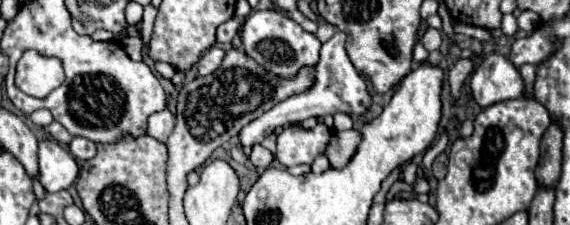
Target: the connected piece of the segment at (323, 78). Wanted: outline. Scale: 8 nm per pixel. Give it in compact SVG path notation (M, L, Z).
M336 31L332 39L322 43L320 51L320 61L316 65L316 83L312 89L300 95L292 95L286 101L278 103L270 111L262 113L258 119L248 123L240 133L238 133L238 143L242 147L254 147L256 143L262 143L270 133L274 133L276 127L282 127L286 123L298 123L308 117L326 117L334 113L348 113L348 115L358 115L362 117L370 105L372 97L368 91L368 83L360 75L360 71L352 65L348 53L346 53L346 35L342 31Z

